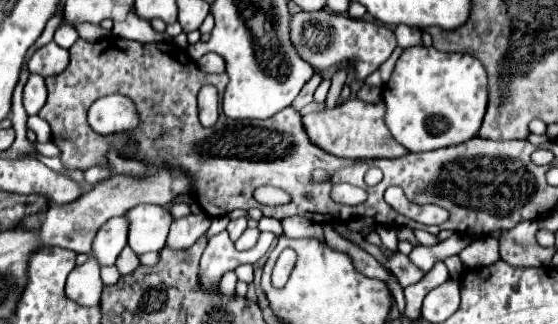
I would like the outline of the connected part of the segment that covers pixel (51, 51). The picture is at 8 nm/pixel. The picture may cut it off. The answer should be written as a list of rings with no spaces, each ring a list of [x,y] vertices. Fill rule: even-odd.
[[[55,41],[39,47],[31,59],[27,61],[29,73],[37,73],[41,77],[49,77],[49,75],[57,75],[59,71],[63,71],[67,67],[69,61],[69,53],[67,49],[59,47]]]

